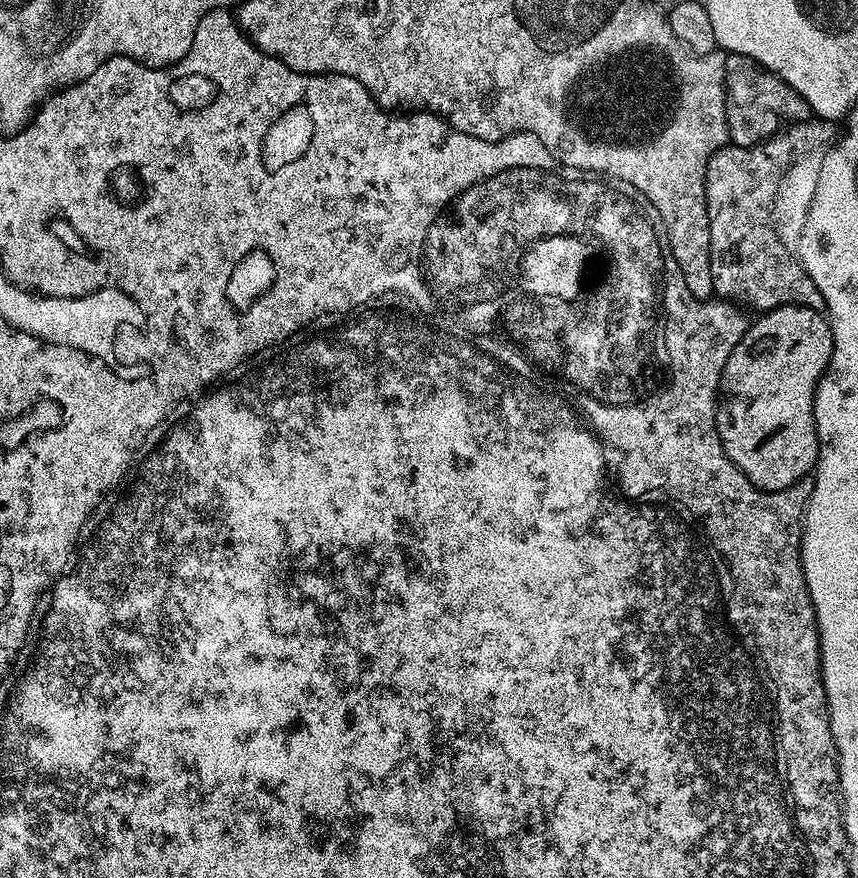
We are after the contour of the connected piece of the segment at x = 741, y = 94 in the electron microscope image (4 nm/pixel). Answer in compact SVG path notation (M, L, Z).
M729 54L724 67L724 89L726 90L726 122L728 138L739 148L749 148L772 139L777 132L793 122L813 119L812 107L781 76L751 60L749 56Z

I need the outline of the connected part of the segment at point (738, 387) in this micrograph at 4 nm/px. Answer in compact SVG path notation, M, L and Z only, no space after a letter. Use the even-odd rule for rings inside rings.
M793 304L774 308L756 321L753 319L738 346L734 346L720 376L722 399L716 410L716 429L730 462L734 462L756 488L777 492L794 486L794 482L815 469L820 443L814 422L814 398L831 357L832 328L825 313Z

